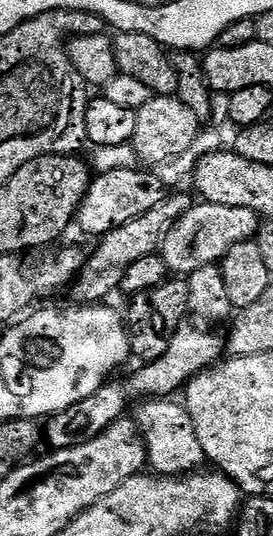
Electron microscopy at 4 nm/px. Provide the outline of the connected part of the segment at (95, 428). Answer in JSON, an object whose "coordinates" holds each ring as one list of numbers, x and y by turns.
{"coordinates":[[197,322,181,324,175,330,175,334,171,338,171,346,167,346,167,351,159,354,159,358,142,363,141,369,126,384,106,382,101,385,98,392,83,398,83,402,79,402,62,412,54,412,52,416,48,417,46,424,49,425,46,428,44,425,43,428,44,439,45,436,49,439,50,445,48,447,53,450,70,448,76,444,82,444,85,440,95,438,100,432,107,430,114,422,122,419,128,413,125,411,128,410,133,396,169,398,174,395,172,392,180,393,194,376,212,369,222,359,222,337,220,340,215,333,208,332,208,330,213,331]]}

